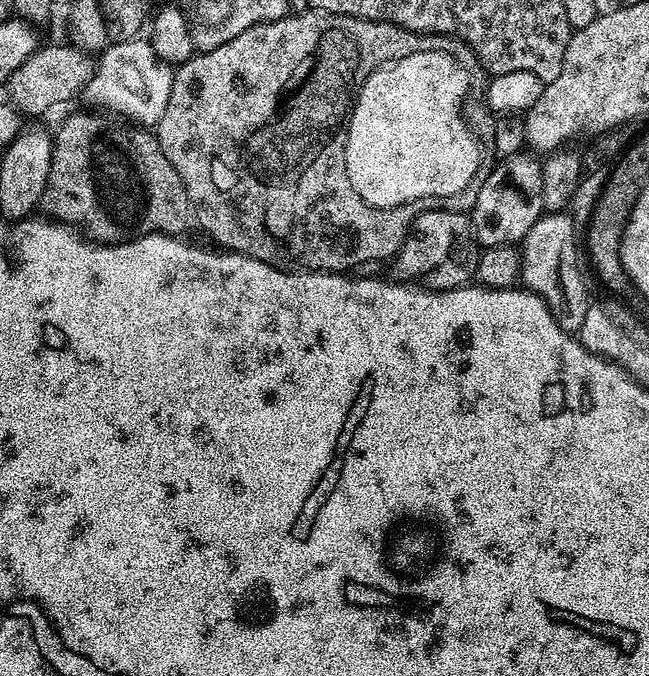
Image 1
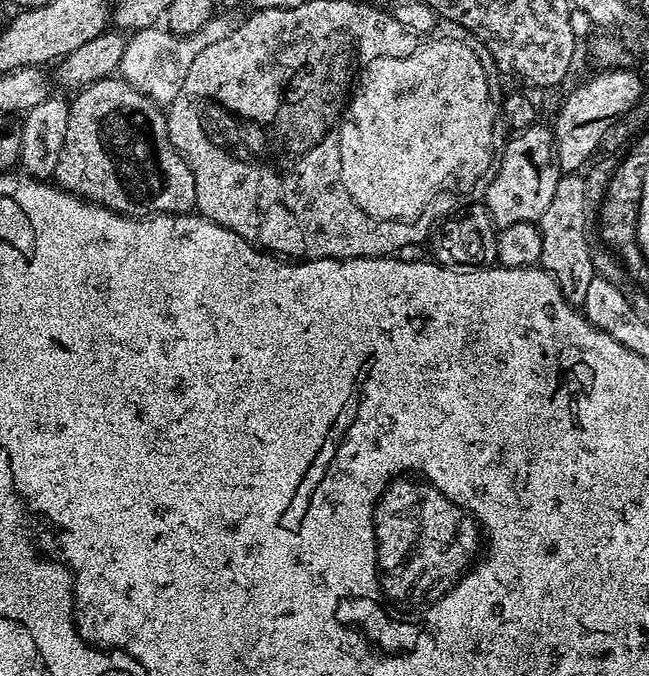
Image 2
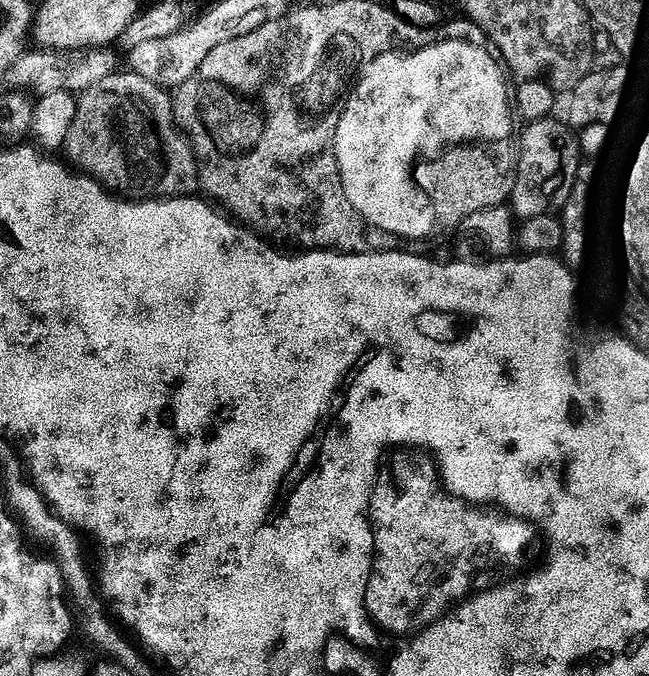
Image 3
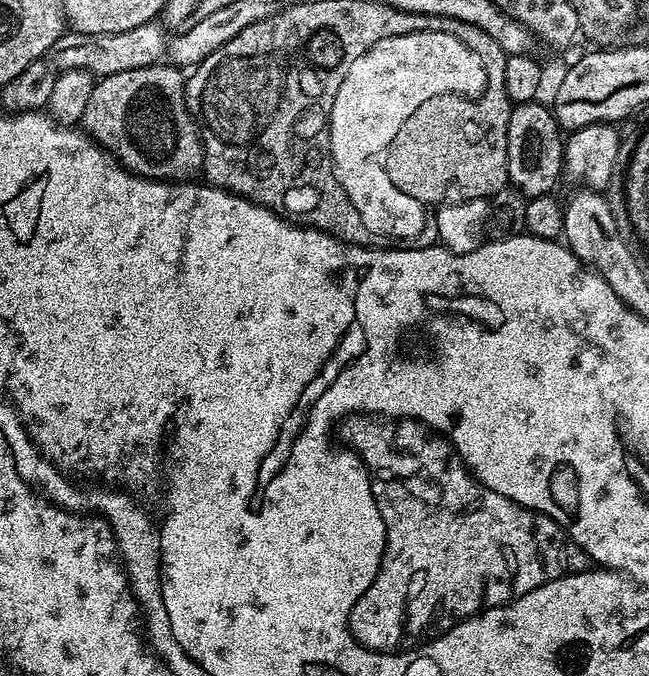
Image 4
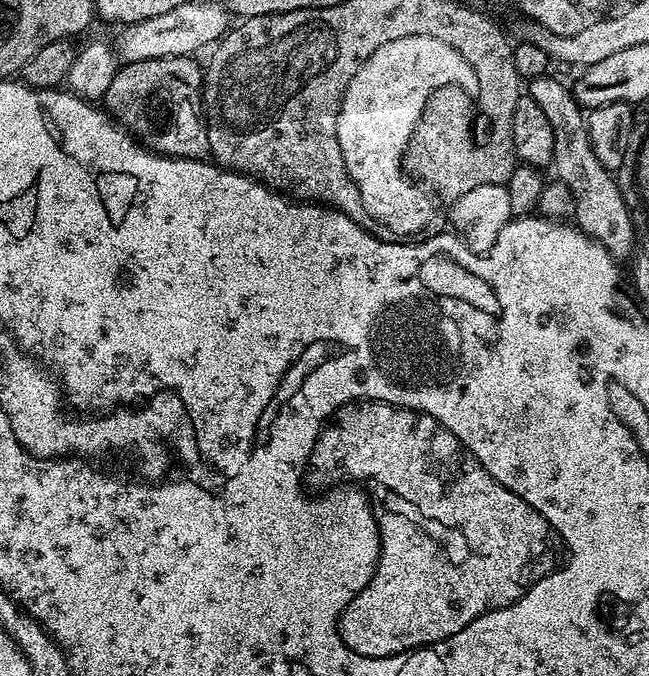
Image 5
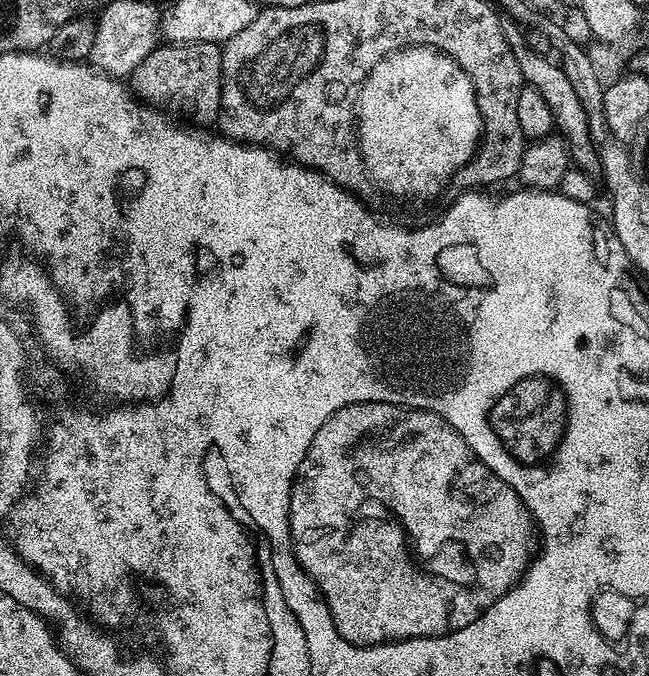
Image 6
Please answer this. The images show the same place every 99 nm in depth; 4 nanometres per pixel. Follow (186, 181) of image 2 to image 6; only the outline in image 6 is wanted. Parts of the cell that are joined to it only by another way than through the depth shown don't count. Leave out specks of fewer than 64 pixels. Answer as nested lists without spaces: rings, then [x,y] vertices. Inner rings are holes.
[[[210,42],[189,44],[161,43],[153,52],[146,54],[132,71],[130,87],[139,99],[153,106],[168,106],[179,100],[204,100],[212,110],[219,109],[222,90],[222,48]]]

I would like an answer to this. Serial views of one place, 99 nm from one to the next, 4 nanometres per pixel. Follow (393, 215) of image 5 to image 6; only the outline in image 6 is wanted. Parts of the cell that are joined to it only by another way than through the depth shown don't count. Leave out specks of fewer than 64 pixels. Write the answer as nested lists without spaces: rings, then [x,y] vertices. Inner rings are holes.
[[[417,46],[414,48],[401,48],[399,52],[392,52],[374,70],[370,72],[364,80],[363,87],[360,88],[360,96],[356,99],[356,135],[360,141],[360,153],[364,159],[364,171],[370,177],[371,183],[380,188],[385,188],[392,196],[404,196],[404,200],[411,202],[414,194],[420,192],[436,192],[440,184],[444,184],[444,176],[456,168],[456,164],[473,163],[476,156],[476,149],[479,148],[484,131],[484,120],[480,117],[480,107],[476,101],[476,91],[472,85],[472,80],[445,52],[440,52],[436,48],[425,48]]]

